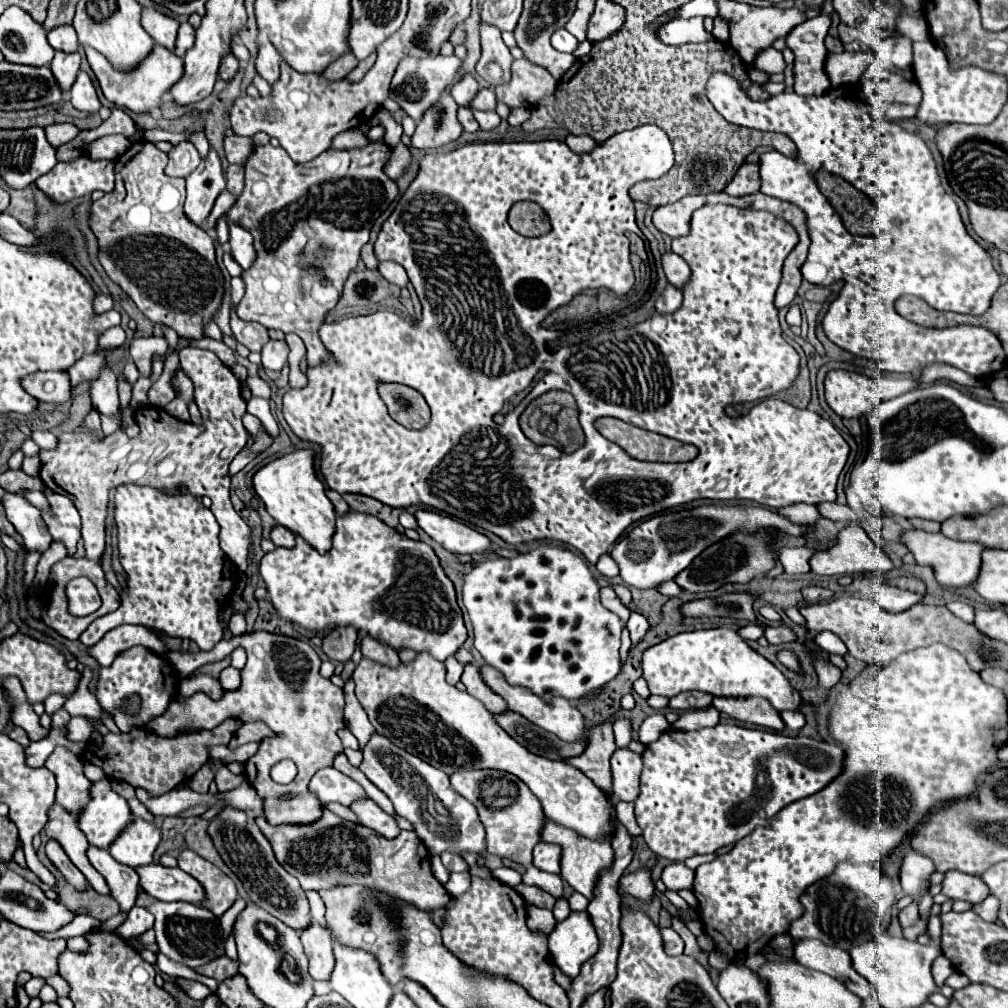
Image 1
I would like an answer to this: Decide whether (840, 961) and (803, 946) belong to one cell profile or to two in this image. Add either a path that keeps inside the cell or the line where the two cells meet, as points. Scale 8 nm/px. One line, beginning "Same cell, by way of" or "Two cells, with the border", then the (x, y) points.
Same cell, by way of (822, 957)

